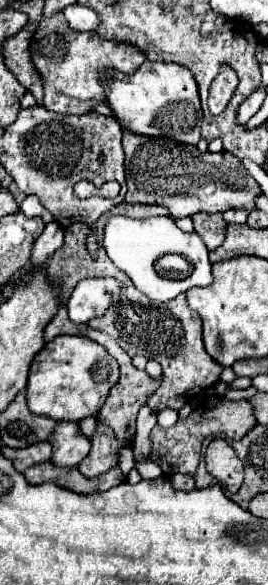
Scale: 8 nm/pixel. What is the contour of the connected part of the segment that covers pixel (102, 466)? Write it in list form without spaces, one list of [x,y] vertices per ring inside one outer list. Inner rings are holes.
[[[96,425],[96,433],[90,437],[92,449],[88,457],[78,465],[80,473],[86,477],[98,477],[106,473],[108,469],[118,465],[118,451],[124,447],[114,435],[114,431],[108,425]]]

